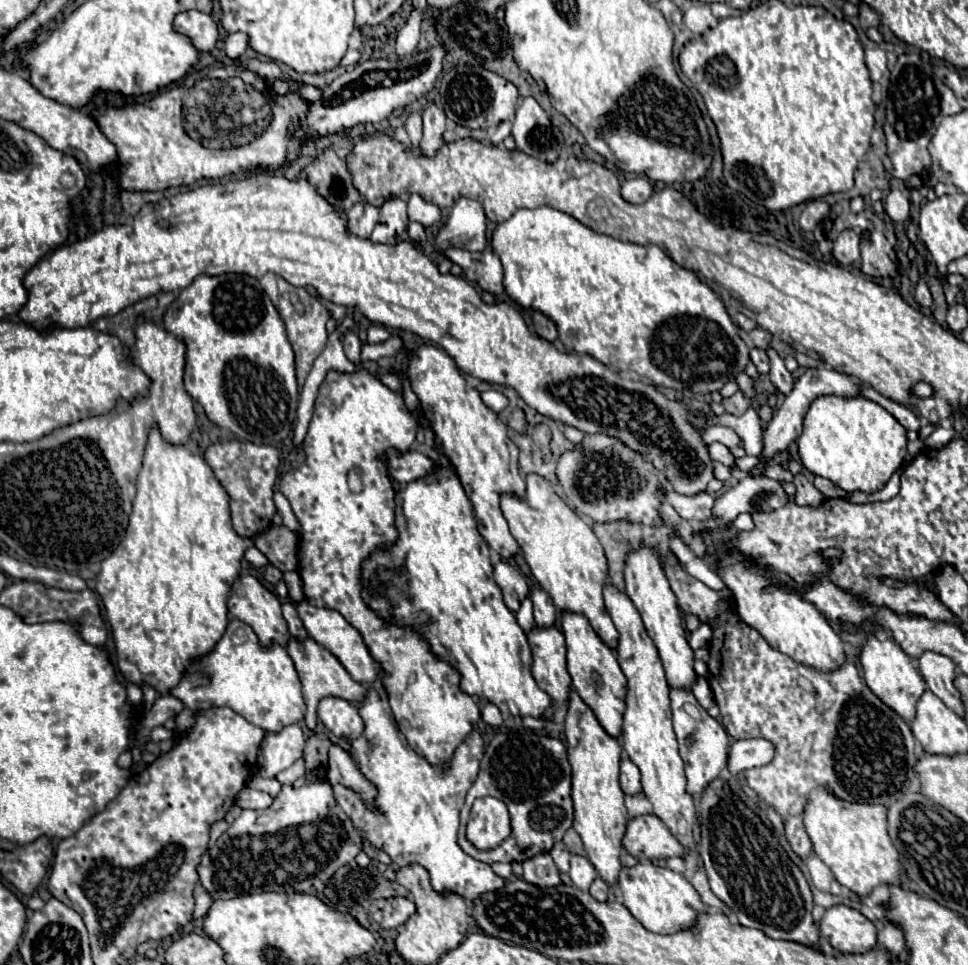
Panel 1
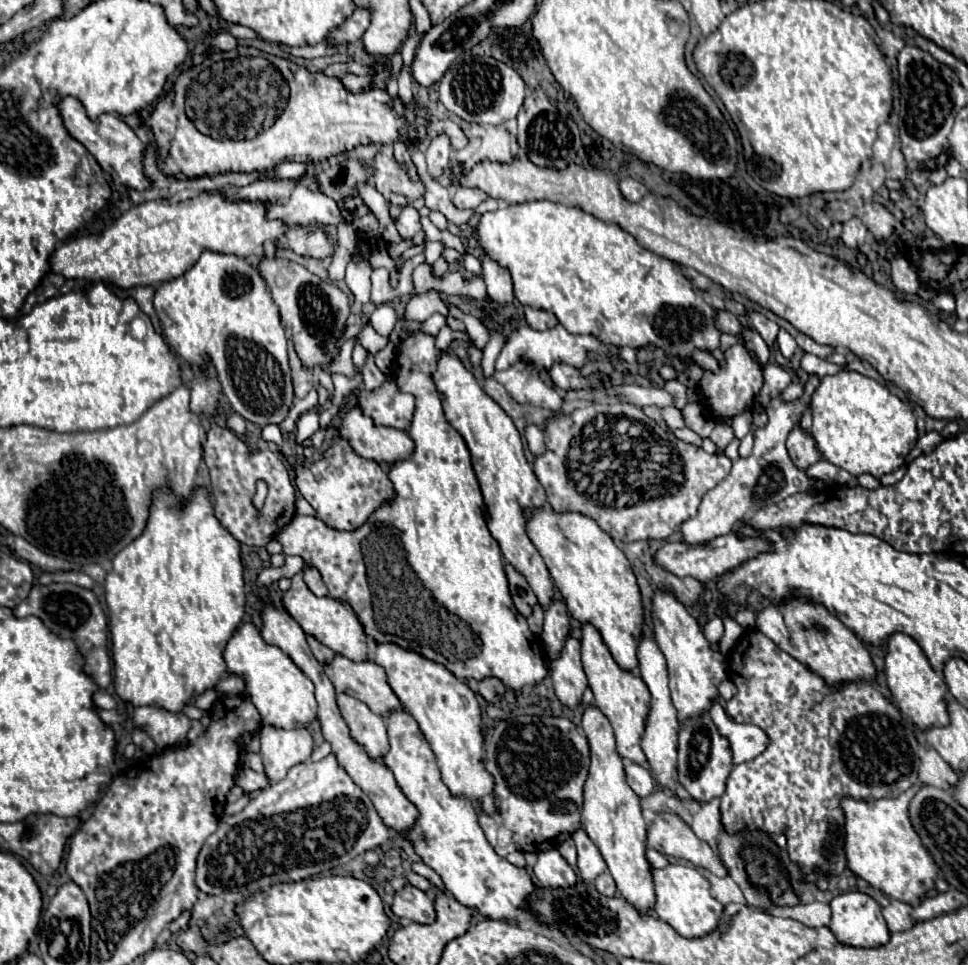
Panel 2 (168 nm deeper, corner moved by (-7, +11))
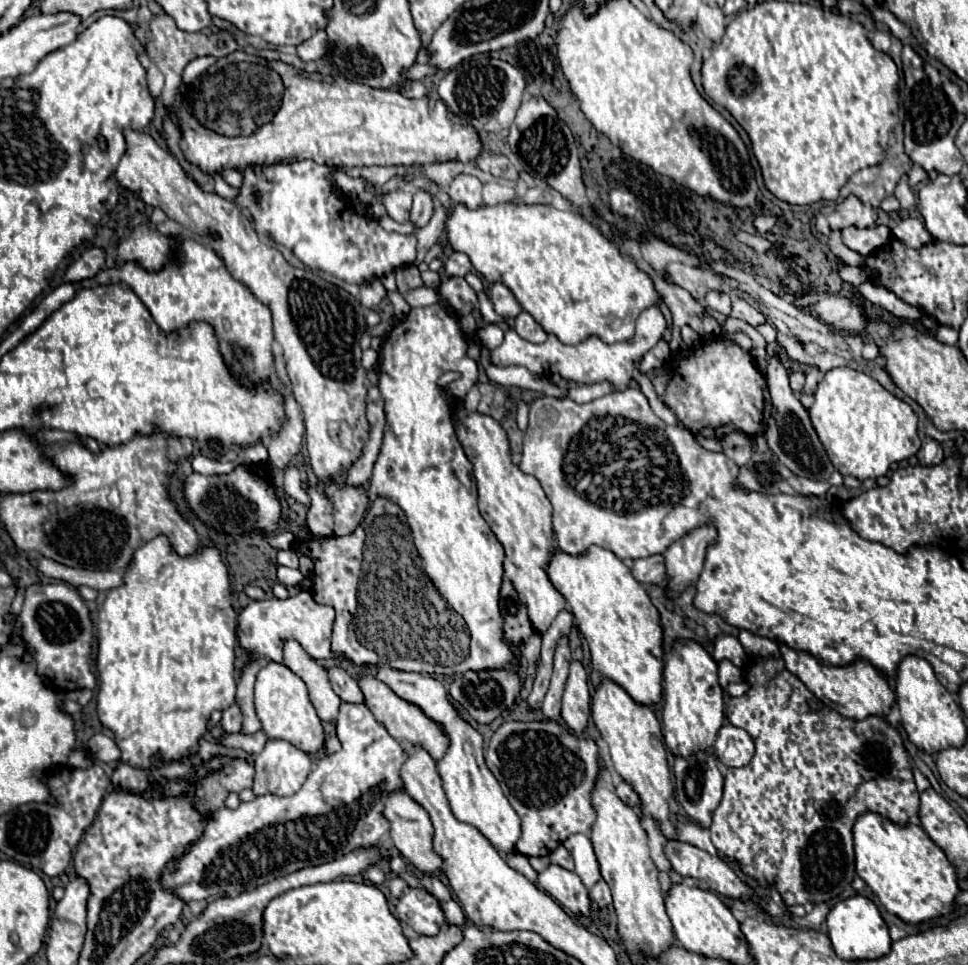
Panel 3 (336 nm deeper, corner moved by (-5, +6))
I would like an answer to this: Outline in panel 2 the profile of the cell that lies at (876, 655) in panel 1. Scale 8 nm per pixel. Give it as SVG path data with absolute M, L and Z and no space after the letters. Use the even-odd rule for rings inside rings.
M901 632L889 636L885 644L885 678L903 714L907 714L919 728L927 730L931 726L947 724L947 708L945 708L947 686L943 686L943 676L931 668L927 656L911 636Z

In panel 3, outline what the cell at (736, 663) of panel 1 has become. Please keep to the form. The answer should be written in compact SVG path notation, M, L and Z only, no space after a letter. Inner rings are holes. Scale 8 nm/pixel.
M751 657L749 667L745 667L745 681L751 685L751 689L743 697L731 697L727 701L725 715L731 721L731 725L741 727L751 735L751 739L755 743L755 755L753 755L749 765L745 765L741 769L727 769L725 771L723 799L721 799L721 805L717 807L717 811L713 815L713 823L709 827L711 841L713 841L713 845L717 847L719 853L735 857L735 861L739 863L739 867L745 875L753 877L763 887L775 887L785 905L805 905L807 901L833 905L835 901L853 895L851 883L853 883L853 877L855 877L855 859L853 859L853 831L851 829L853 829L857 817L863 815L863 813L877 813L877 815L883 815L883 817L891 819L897 825L905 825L905 823L917 819L917 815L919 815L919 793L917 793L917 787L915 787L915 781L913 781L913 775L911 775L909 757L907 757L907 753L901 745L899 733L887 721L883 721L881 717L869 717L869 719L863 719L863 721L853 721L853 719L841 717L835 709L823 709L823 705L803 685L803 681L799 681L799 677L795 677L793 673L787 673L785 663L781 659ZM809 801L813 801L813 805L815 805L815 815L811 819L807 819L807 803Z

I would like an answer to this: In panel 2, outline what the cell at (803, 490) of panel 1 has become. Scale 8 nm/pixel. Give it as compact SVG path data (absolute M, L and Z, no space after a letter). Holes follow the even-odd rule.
M803 428L791 430L791 434L787 438L787 450L789 450L793 464L801 470L807 470L811 464L815 464L821 458L813 436L807 434Z

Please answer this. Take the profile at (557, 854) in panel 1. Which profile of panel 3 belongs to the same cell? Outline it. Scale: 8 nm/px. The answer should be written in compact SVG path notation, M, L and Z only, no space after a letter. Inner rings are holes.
M559 845L555 851L551 851L549 859L551 859L551 863L555 863L555 865L567 869L567 871L573 871L573 857L563 845Z

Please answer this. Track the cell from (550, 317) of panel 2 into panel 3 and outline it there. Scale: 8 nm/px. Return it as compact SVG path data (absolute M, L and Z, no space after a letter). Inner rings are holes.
M525 311L517 315L517 319L515 319L515 331L523 339L527 339L531 343L543 343L547 339L547 333L541 329L541 325L537 325L535 319L529 313L525 313Z

